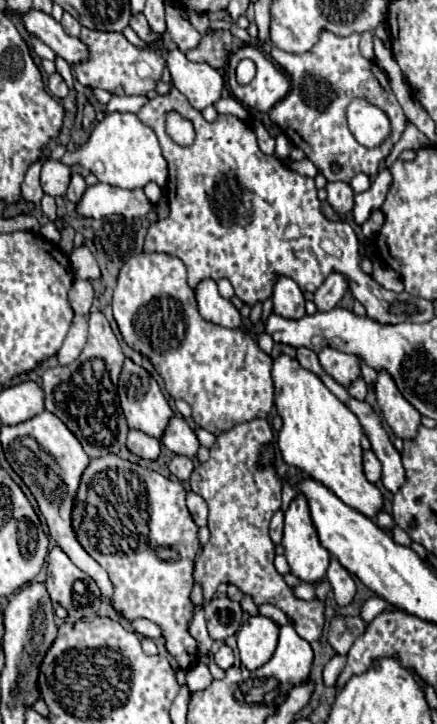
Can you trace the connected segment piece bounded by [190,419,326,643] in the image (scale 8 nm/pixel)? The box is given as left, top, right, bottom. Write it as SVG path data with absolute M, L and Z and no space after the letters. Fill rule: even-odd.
M266 419L238 423L216 437L210 447L210 459L196 467L190 477L192 491L208 503L210 541L202 547L194 567L194 579L204 589L204 605L214 597L220 583L232 583L250 595L256 605L272 603L292 621L294 629L306 641L316 641L324 629L324 603L318 599L300 601L274 569L274 543L268 535L272 515L280 509L280 477L274 465L258 469L260 447L272 443L272 429Z

